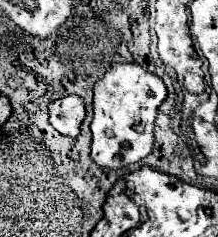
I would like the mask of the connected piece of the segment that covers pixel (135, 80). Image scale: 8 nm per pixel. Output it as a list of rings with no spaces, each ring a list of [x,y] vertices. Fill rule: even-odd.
[[[116,63],[94,85],[92,159],[102,169],[120,169],[140,161],[154,145],[154,119],[158,105],[166,99],[164,81],[138,63]]]

